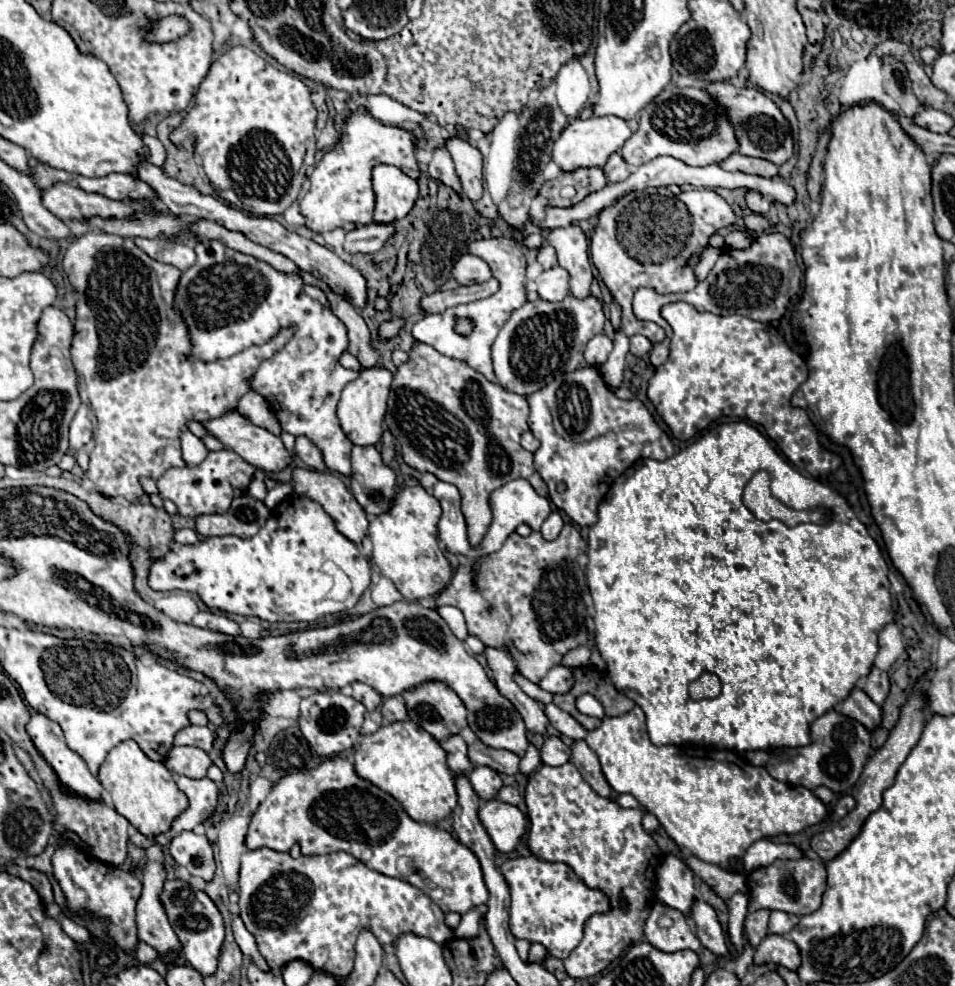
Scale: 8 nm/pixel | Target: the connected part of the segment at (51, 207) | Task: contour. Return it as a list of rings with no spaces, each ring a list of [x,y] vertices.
[[[56,183],[42,191],[44,207],[58,219],[88,219],[92,215],[100,217],[126,217],[132,207],[122,201],[112,201],[98,193],[86,193],[68,183]]]

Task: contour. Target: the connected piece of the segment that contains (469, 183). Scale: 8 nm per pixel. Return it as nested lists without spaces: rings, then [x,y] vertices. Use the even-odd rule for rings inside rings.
[[[448,139],[446,149],[450,151],[450,155],[454,159],[454,167],[456,167],[460,181],[462,181],[464,195],[470,201],[478,201],[484,191],[480,151],[462,139]]]

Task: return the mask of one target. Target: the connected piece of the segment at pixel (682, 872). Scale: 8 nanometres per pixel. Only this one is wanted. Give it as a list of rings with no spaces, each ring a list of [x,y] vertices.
[[[676,855],[664,857],[656,885],[658,885],[656,897],[662,905],[672,907],[684,915],[692,915],[692,905],[696,901],[694,873],[682,859],[678,859]]]

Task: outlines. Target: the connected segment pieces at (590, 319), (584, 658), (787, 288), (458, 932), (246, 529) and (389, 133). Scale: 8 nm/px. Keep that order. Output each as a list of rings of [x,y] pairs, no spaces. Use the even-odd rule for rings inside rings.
[[[568,295],[560,303],[548,303],[542,299],[534,303],[526,301],[512,313],[492,345],[492,361],[498,383],[510,393],[528,397],[546,387],[546,383],[554,381],[554,377],[578,369],[584,361],[586,343],[594,335],[602,333],[604,319],[602,303],[594,297],[576,299]]]
[[[582,647],[582,649],[574,649],[574,653],[568,653],[562,659],[562,665],[570,665],[568,661],[572,661],[572,667],[582,667],[582,665],[588,665],[588,659],[590,659],[590,649]]]
[[[766,233],[752,241],[748,249],[726,249],[722,257],[716,261],[714,269],[708,273],[708,277],[698,283],[692,291],[686,293],[668,293],[658,295],[656,289],[640,287],[634,293],[634,315],[640,321],[652,321],[660,325],[666,331],[666,339],[662,343],[656,343],[650,351],[650,363],[654,367],[662,365],[668,359],[668,347],[672,329],[670,325],[660,317],[660,307],[672,301],[686,301],[694,305],[698,311],[710,311],[716,315],[744,315],[754,321],[770,323],[784,317],[790,299],[800,291],[802,283],[802,269],[796,261],[794,247],[790,239],[786,239],[782,233]]]
[[[486,904],[470,909],[466,915],[462,915],[462,921],[460,921],[460,925],[454,929],[454,935],[456,935],[458,939],[476,939],[478,933],[480,933],[480,919],[482,919],[486,911]]]
[[[240,495],[232,501],[226,513],[200,515],[196,519],[196,531],[202,537],[236,535],[236,537],[248,539],[258,533],[258,529],[266,523],[268,517],[270,517],[270,509],[262,501],[250,495]]]
[[[366,107],[350,113],[344,121],[342,135],[332,151],[324,153],[320,163],[310,175],[308,191],[298,199],[300,213],[306,225],[316,231],[332,231],[336,227],[354,227],[358,223],[370,223],[374,211],[374,189],[372,189],[372,169],[380,163],[394,165],[412,179],[420,179],[420,167],[416,161],[416,135],[408,129],[384,125],[372,117]]]

